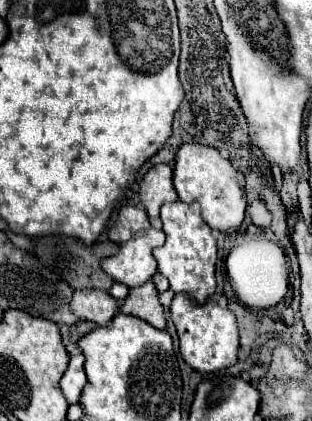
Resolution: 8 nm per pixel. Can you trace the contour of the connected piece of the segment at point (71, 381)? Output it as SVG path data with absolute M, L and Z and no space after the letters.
M83 355L71 357L71 363L69 363L67 371L65 371L63 377L61 377L61 391L63 391L65 399L67 399L71 405L73 405L73 403L79 403L81 389L83 389L85 383L87 383L83 363L85 363L85 357L83 357Z

